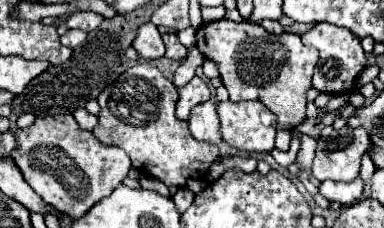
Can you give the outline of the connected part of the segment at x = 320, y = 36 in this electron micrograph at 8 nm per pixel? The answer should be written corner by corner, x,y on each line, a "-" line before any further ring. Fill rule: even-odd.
316,23
310,31
302,35
302,43
316,47
320,51
318,65
314,69
312,85
324,93
342,93
356,85
360,71
366,67
366,53
360,45
360,39
344,27
336,27
332,23

